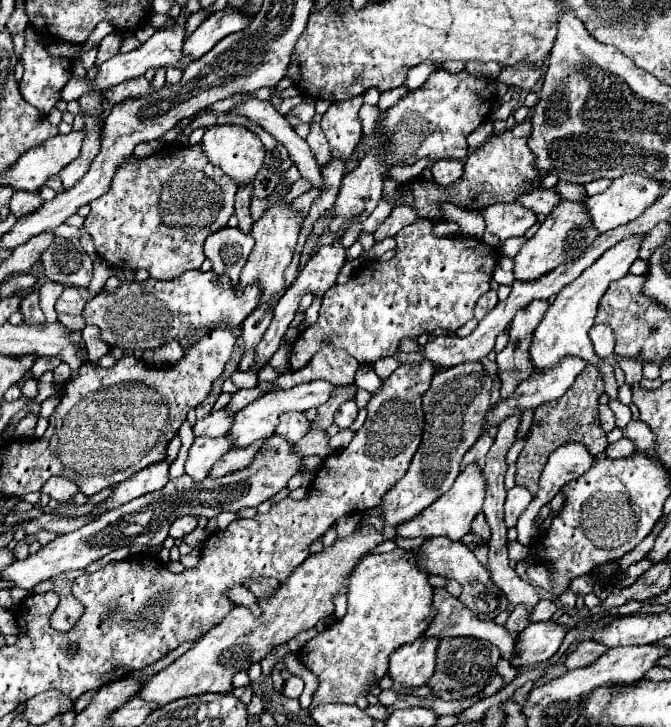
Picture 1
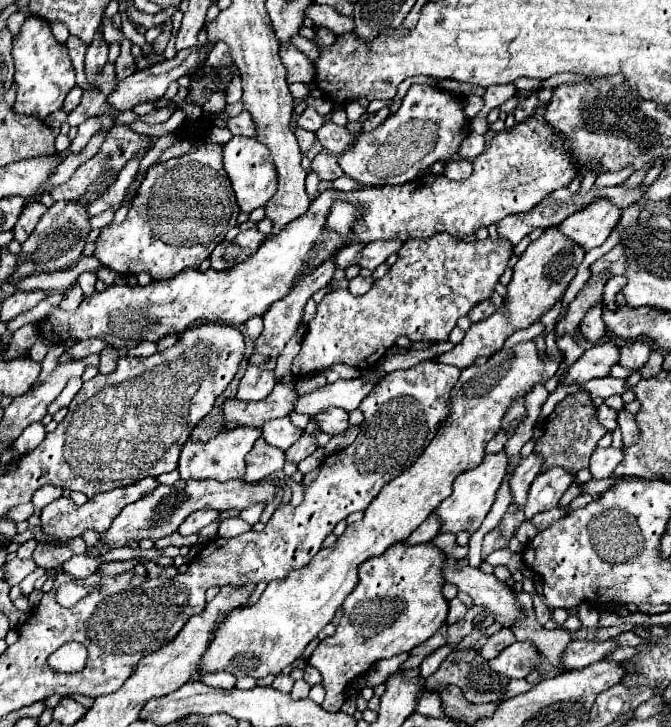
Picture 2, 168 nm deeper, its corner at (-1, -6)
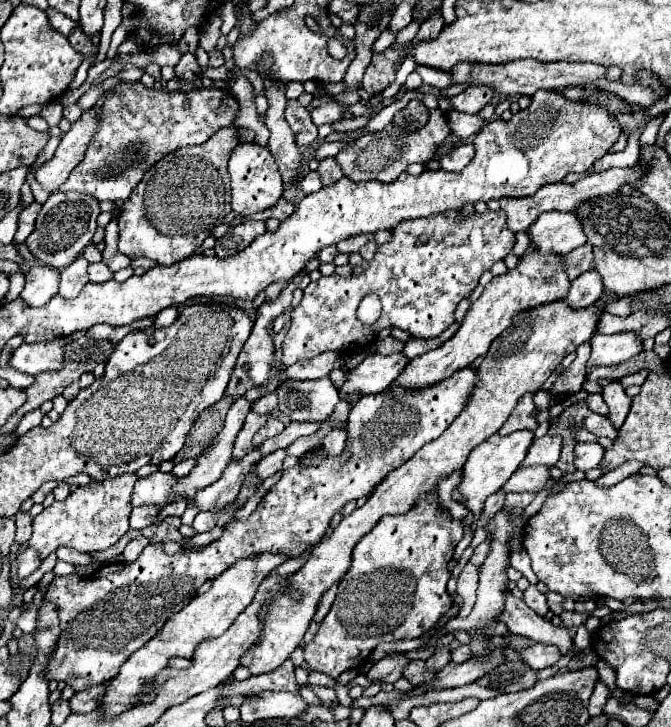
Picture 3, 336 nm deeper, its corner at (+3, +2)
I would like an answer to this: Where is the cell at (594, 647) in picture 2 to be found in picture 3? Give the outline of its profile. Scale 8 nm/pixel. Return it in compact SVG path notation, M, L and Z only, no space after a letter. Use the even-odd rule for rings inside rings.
M542 643L524 647L524 649L518 651L518 655L532 669L550 667L550 665L554 665L562 657L562 655L558 655L558 649L554 649L554 645L542 645Z

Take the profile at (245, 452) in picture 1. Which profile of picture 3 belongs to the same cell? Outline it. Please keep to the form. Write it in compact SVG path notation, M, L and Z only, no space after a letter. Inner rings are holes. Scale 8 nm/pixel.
M292 421L290 425L286 425L286 429L284 429L278 437L266 439L264 445L260 447L260 451L262 451L262 455L266 455L266 453L272 453L272 451L276 451L276 449L286 449L286 447L288 447L292 441L296 441L298 437L312 435L312 433L316 433L318 429L320 429L320 423L310 423L310 421L300 423L300 421Z

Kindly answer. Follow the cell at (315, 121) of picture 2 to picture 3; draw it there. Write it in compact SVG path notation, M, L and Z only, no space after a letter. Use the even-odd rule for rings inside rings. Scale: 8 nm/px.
M328 103L328 105L320 105L316 109L310 111L312 115L312 121L316 125L324 125L324 123L336 123L342 119L342 113L344 113L344 107L338 105L338 103Z

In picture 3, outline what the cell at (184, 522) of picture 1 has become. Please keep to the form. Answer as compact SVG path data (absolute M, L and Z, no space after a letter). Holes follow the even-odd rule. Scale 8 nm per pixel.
M252 449L252 451L250 451L248 455L244 455L242 459L232 459L230 465L224 469L222 477L220 477L214 485L202 489L202 491L192 499L192 503L196 503L196 505L200 507L200 511L210 511L214 505L226 505L226 503L230 503L232 499L238 497L240 487L242 487L246 475L250 473L250 469L252 469L260 459L262 459L262 453L260 453L260 451L256 453L256 449Z

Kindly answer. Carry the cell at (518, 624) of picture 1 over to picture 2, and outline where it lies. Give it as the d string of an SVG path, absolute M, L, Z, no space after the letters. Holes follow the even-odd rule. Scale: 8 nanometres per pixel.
M504 627L504 629L500 629L496 635L492 635L486 641L486 645L480 649L480 655L482 657L488 657L488 659L494 659L494 657L500 655L502 649L506 649L508 645L512 645L514 641L516 641L516 637L514 637L512 629L510 627Z

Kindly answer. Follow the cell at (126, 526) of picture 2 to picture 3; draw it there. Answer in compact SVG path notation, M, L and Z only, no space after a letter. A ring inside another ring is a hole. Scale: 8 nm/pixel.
M154 473L150 477L138 479L134 485L134 495L132 495L132 505L166 505L170 497L170 489L174 487L174 481L178 477L170 473Z

